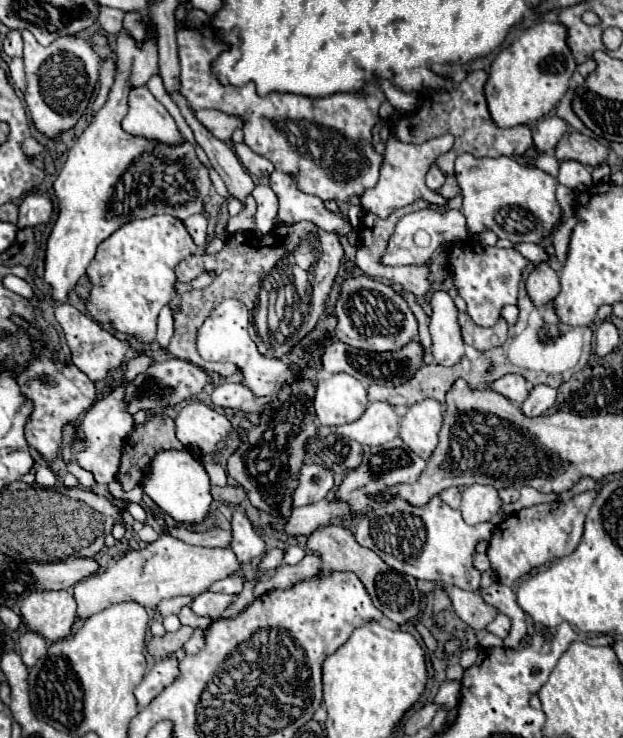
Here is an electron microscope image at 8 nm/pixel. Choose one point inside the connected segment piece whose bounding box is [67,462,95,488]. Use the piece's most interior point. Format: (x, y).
(86, 480)

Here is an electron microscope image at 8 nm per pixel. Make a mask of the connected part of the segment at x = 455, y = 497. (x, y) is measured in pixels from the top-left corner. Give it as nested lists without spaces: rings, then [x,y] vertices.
[[[447,488],[441,492],[441,500],[445,504],[449,504],[451,508],[459,508],[461,504],[461,490],[459,488]]]

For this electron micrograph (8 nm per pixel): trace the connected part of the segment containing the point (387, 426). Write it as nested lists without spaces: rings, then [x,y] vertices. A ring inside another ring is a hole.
[[[373,402],[367,406],[365,414],[351,424],[337,426],[337,434],[341,438],[355,440],[365,446],[381,446],[397,436],[399,422],[393,406],[387,402]]]

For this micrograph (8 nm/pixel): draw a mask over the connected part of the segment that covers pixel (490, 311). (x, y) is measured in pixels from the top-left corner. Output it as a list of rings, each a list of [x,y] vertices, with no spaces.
[[[463,242],[447,248],[447,258],[453,274],[453,288],[467,302],[467,314],[477,326],[493,326],[501,318],[503,306],[517,304],[521,274],[529,266],[529,260],[515,248],[497,248],[477,242],[475,250],[475,246]]]

